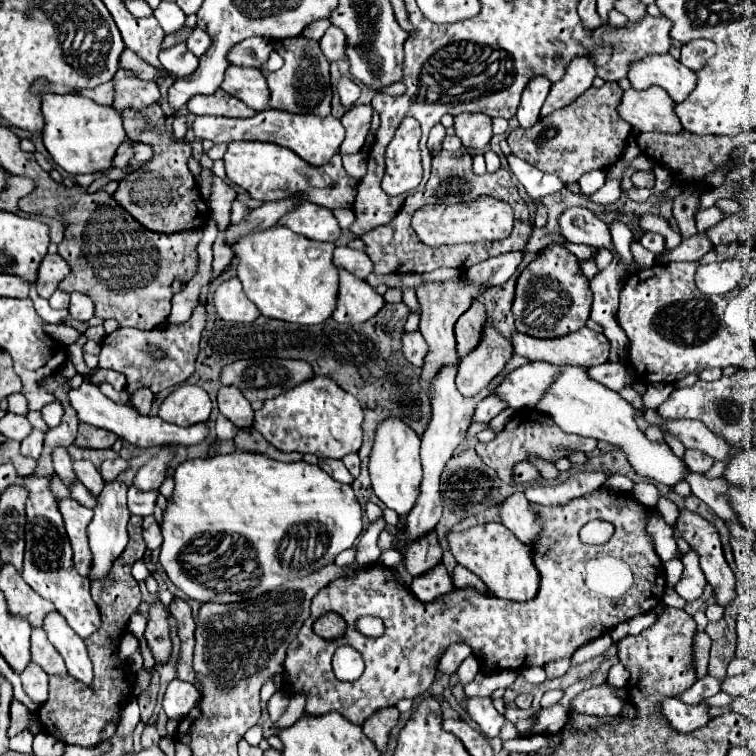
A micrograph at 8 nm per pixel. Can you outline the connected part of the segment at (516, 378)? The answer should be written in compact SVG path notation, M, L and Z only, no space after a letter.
M533 360L503 376L503 380L493 390L493 396L499 396L499 400L503 400L513 410L533 408L537 398L547 390L555 376L557 374L551 364Z

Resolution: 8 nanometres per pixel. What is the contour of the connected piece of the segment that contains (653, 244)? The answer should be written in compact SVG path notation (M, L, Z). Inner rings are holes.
M645 232L643 238L639 240L643 248L647 248L653 254L661 254L665 252L665 238L661 234L653 234L653 232Z

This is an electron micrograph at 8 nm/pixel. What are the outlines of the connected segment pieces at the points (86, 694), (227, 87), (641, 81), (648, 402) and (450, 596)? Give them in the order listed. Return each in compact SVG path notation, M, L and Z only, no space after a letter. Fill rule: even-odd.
M131 516L129 520L129 544L123 554L115 560L109 576L105 580L95 580L91 584L91 596L101 614L101 628L85 638L85 646L89 650L89 658L93 662L93 684L79 684L71 674L67 676L49 676L49 698L37 710L37 722L43 732L65 742L79 746L95 746L101 740L101 730L113 718L121 716L121 710L131 698L131 688L135 684L135 674L129 668L127 660L119 660L119 644L127 632L127 622L131 614L137 612L141 604L139 584L131 574L131 568L145 554L145 542L141 538L141 520L139 516Z
M229 66L221 88L231 96L239 98L241 102L245 102L249 108L255 108L257 112L269 108L271 92L267 88L267 80L261 72L253 68Z
M669 52L663 56L645 56L643 60L631 62L627 78L633 88L649 88L651 84L661 86L677 104L683 102L695 88L695 72L687 70Z
M662 382L659 384L648 384L647 391L642 397L643 404L647 408L657 410L657 406L663 404L663 400L667 400L671 390L673 390L673 384L664 384Z
M601 486L591 494L569 500L565 506L541 506L541 504L531 502L531 508L543 520L543 530L541 530L539 538L531 544L533 564L539 572L539 590L537 590L533 600L525 600L525 602L503 600L503 598L497 598L491 594L481 594L473 586L465 586L465 588L453 588L451 592L447 592L445 596L441 596L433 602L421 602L413 596L413 592L409 588L403 588L403 584L399 584L393 568L387 568L387 566L375 562L375 564L365 566L363 570L355 572L355 576L345 576L339 580L333 580L331 584L327 584L327 588L321 588L315 594L315 600L311 600L311 616L303 622L297 638L289 644L289 650L287 650L287 658L285 658L285 672L287 674L283 674L283 692L295 694L295 692L305 690L307 692L305 712L307 714L319 716L319 714L335 710L335 712L343 714L347 720L351 720L355 724L363 724L363 720L367 720L375 710L385 708L385 706L393 706L401 698L415 698L415 696L421 696L423 692L427 692L427 688L431 686L431 682L435 678L437 664L439 664L443 652L455 642L465 642L467 646L471 646L473 654L477 656L477 660L481 664L481 672L485 672L485 674L497 672L497 670L519 670L525 666L545 666L549 662L571 658L571 654L579 646L583 646L585 642L599 638L601 634L605 634L609 628L617 626L619 622L625 622L637 614L651 612L661 602L663 592L665 592L665 574L663 574L663 562L659 560L659 556L655 552L653 538L647 532L647 522L651 518L651 510L647 506L643 506L641 502L637 502L631 494L607 490L605 486ZM595 518L607 520L615 526L613 538L603 546L581 544L579 528ZM621 560L625 564L629 564L631 572L633 572L633 586L625 592L617 592L617 584L611 582L611 578L613 578L611 570L607 570L605 566L595 568L595 564L617 564L617 561ZM329 610L341 614L347 620L345 636L331 640L331 642L319 638L311 630L313 620ZM361 616L381 618L385 624L385 632L377 638L369 638L369 636L361 634L357 630L357 620ZM341 644L351 644L355 650L359 650L359 654L365 660L365 672L355 682L335 680L331 658L333 658L335 648Z

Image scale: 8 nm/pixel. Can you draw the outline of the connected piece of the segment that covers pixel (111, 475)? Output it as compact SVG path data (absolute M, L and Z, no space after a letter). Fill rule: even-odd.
M117 458L117 460L107 460L101 464L99 468L99 474L105 482L113 482L123 470L127 470L127 462L123 458Z

